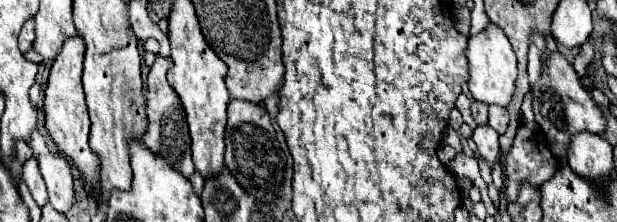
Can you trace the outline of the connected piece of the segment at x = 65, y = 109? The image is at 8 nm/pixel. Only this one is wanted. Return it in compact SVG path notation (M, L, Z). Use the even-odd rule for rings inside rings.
M70 37L66 39L62 51L58 53L46 87L46 99L44 99L44 111L46 111L46 129L52 135L52 139L58 145L58 151L66 155L66 159L72 161L74 167L82 173L86 181L86 193L92 195L92 191L98 189L98 165L100 159L96 153L88 147L88 131L90 131L90 119L88 119L88 107L82 87L82 55L86 53L86 43L82 43L82 37Z

